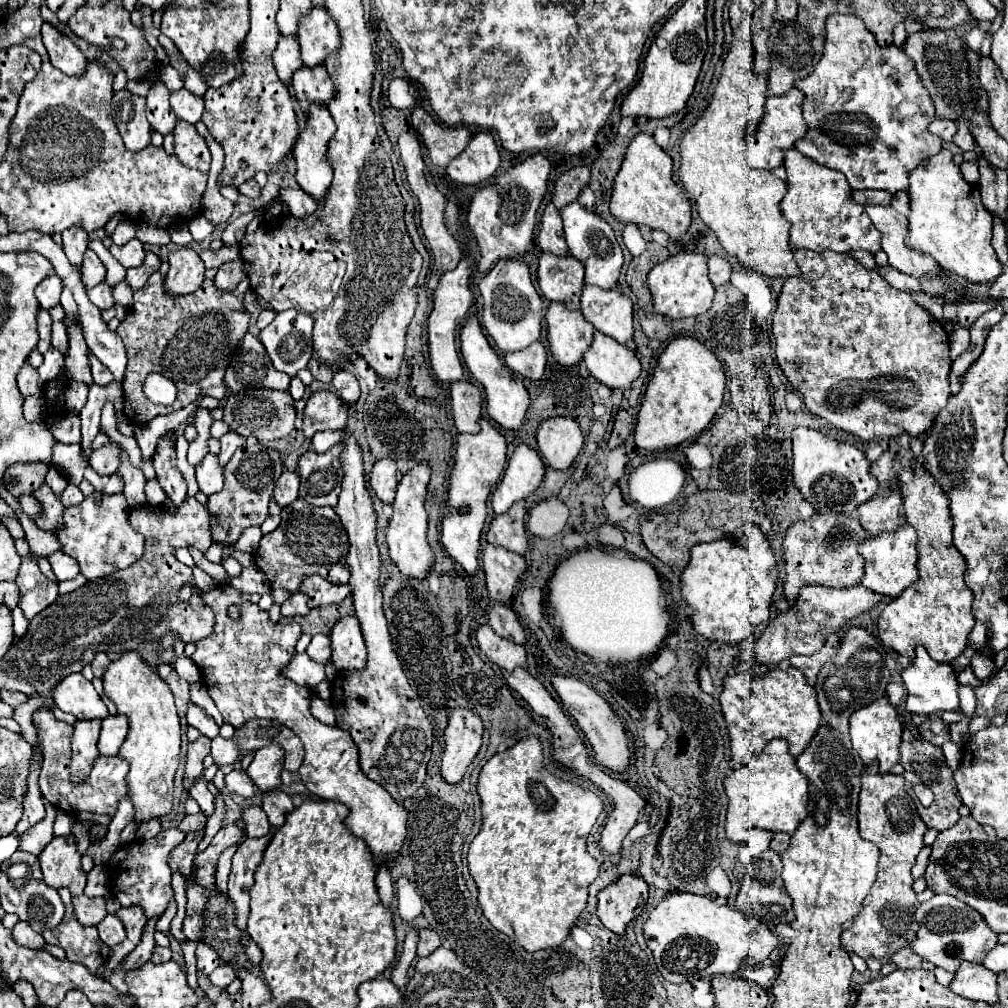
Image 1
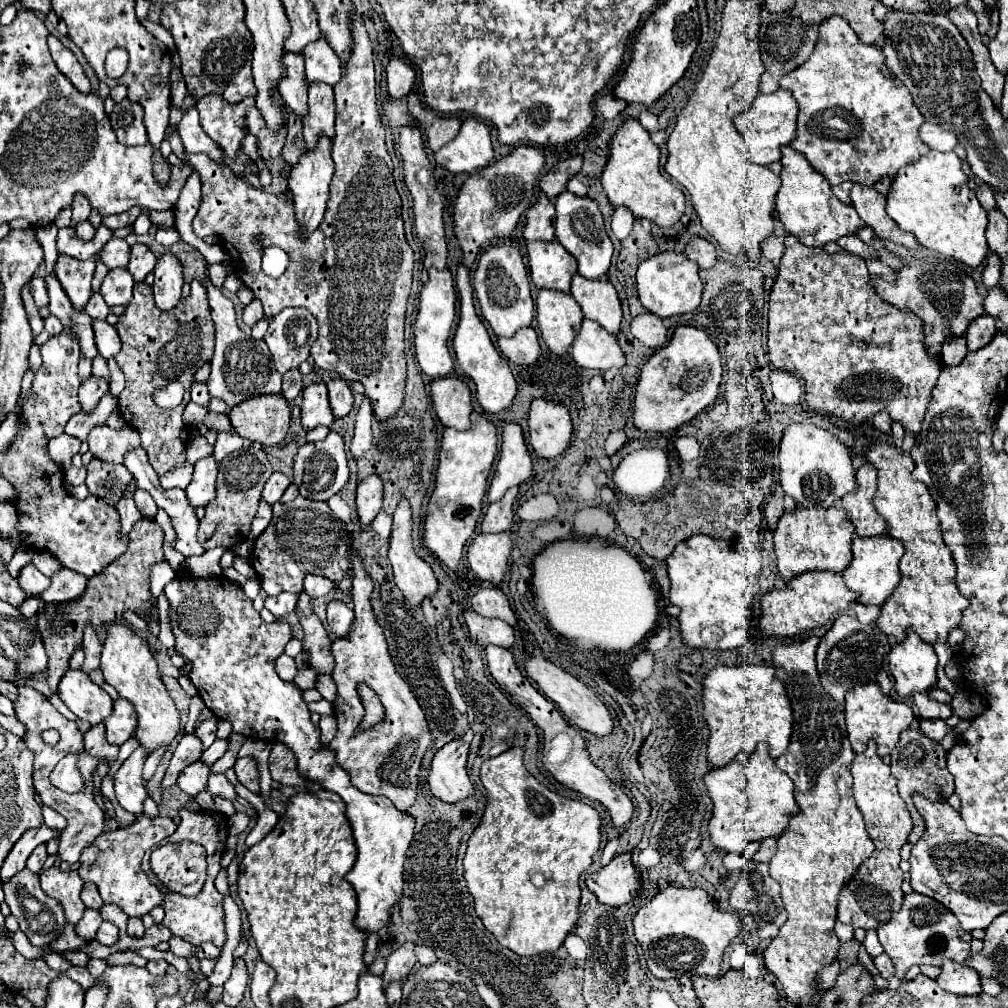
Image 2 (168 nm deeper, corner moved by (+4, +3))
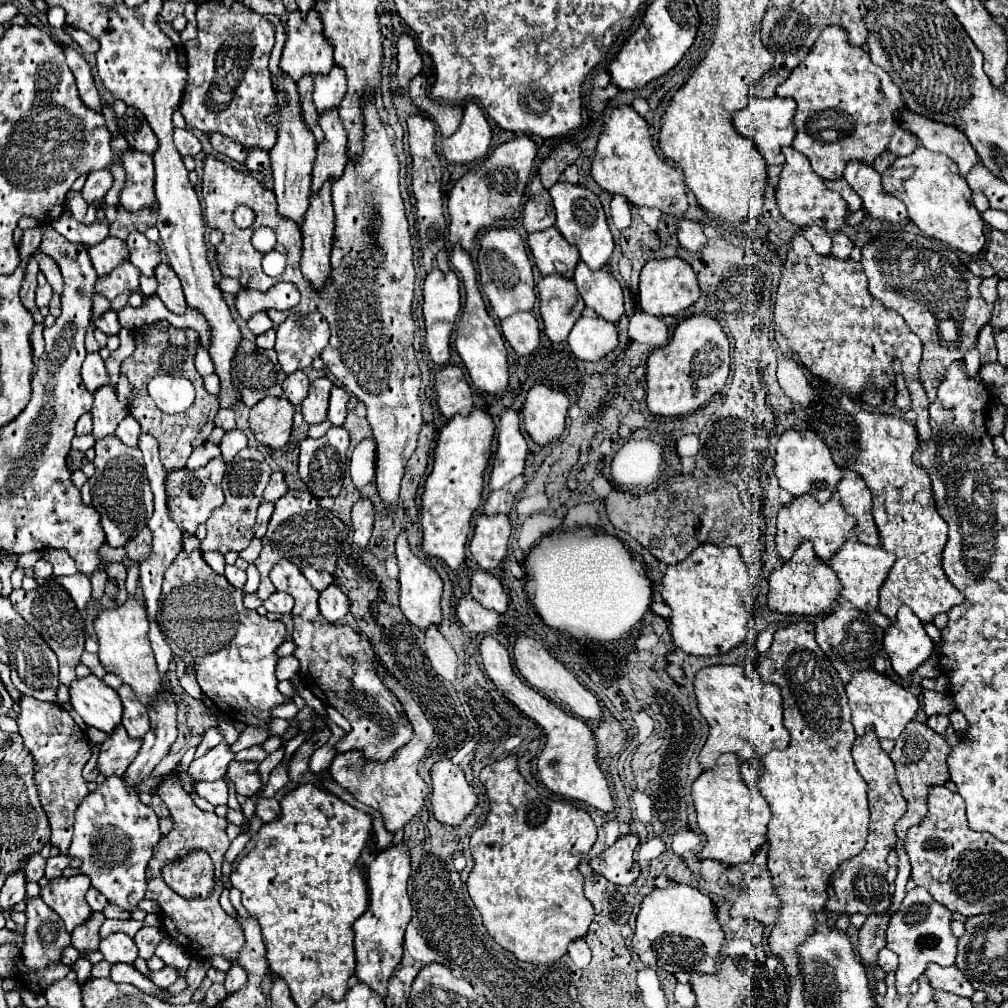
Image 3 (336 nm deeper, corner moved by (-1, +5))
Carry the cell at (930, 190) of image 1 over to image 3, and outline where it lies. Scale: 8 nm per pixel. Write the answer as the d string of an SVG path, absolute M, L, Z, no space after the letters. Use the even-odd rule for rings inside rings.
M917 146L913 154L895 158L893 164L881 174L883 188L907 206L909 220L927 236L947 242L949 246L977 256L985 246L983 218L971 204L971 188L957 174L957 164L943 154L933 154Z

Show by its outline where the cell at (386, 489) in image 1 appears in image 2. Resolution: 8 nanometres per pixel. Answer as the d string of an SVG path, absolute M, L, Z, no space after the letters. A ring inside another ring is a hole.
M372 474L358 484L356 506L358 506L358 518L362 526L368 526L376 518L376 514L382 508L382 498L384 498L384 488L380 476Z

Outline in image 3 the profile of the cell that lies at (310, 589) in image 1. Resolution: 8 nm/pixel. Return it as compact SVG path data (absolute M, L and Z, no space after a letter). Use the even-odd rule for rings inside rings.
M305 568L303 574L305 574L305 578L309 580L309 584L311 584L317 592L323 590L325 586L329 586L329 584L333 582L333 576L331 576L329 572L321 572L321 570L313 570L313 568Z

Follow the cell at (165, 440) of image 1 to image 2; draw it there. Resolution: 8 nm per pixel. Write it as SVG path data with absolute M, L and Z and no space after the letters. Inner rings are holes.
M192 280L190 286L190 296L182 298L176 308L164 312L156 308L152 288L146 282L136 282L134 298L116 322L116 330L122 340L122 350L116 356L116 362L126 376L126 388L118 398L118 410L126 424L138 430L148 460L158 476L180 468L186 462L186 446L178 438L184 428L182 410L190 402L190 386L196 370L210 362L214 352L214 322L210 318L208 292L200 280ZM174 380L186 388L184 400L174 410L162 410L152 398L154 390L164 388Z

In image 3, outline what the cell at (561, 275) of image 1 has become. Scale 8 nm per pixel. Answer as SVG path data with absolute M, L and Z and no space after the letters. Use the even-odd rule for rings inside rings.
M555 226L541 232L531 232L527 242L541 274L553 274L553 262L561 260L567 266L567 276L573 276L573 270L579 262L579 250L573 244L569 244Z

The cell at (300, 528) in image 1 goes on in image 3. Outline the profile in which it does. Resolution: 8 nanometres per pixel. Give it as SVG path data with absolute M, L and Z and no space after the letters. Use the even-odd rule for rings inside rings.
M289 490L283 498L279 498L275 502L275 512L267 526L267 534L261 540L263 550L261 550L259 558L253 562L261 574L257 596L261 600L267 600L275 592L273 584L269 582L269 570L281 558L287 558L289 562L297 564L299 568L313 566L317 570L327 570L333 574L345 540L347 540L347 528L333 512L321 512L321 508L317 506L317 498L313 498L309 492Z

